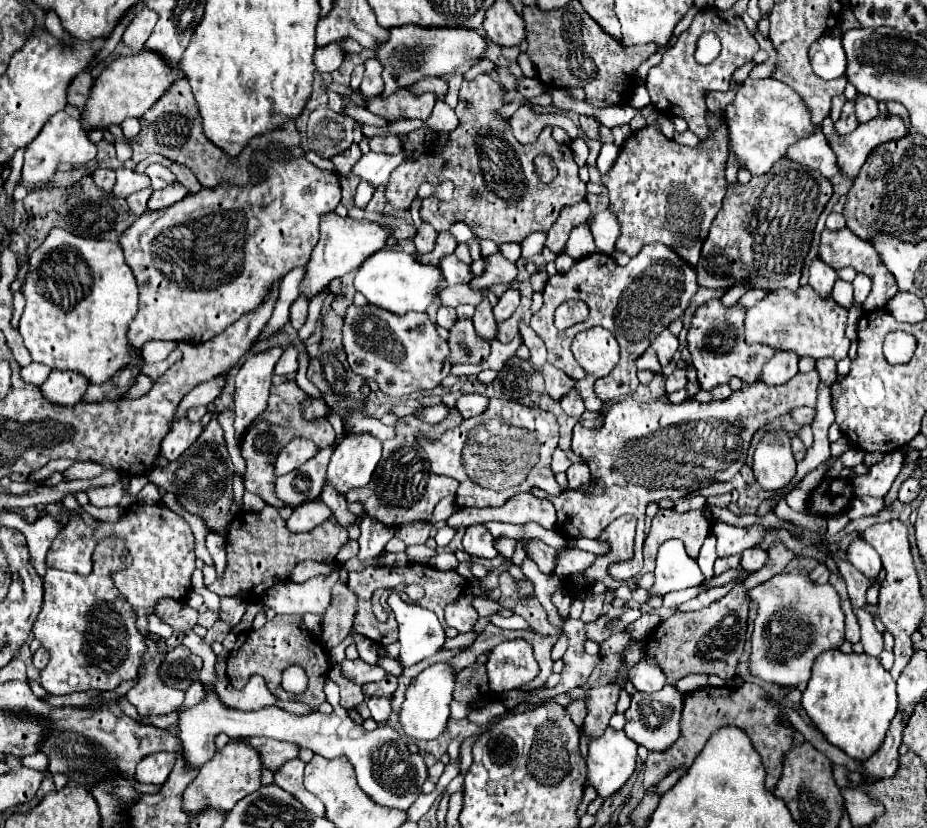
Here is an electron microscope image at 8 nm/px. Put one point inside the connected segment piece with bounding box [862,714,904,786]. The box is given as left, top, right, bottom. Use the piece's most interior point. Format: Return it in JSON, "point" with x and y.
{"point":[884,764]}

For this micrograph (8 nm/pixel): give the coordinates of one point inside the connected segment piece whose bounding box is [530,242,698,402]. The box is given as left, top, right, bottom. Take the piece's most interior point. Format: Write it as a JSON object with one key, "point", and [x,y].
{"point":[636,302]}

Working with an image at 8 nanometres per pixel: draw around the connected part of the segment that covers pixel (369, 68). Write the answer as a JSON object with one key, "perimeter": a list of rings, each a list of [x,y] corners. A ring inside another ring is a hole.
{"perimeter":[[[368,60],[366,64],[366,72],[364,72],[364,80],[360,86],[360,92],[366,98],[378,96],[384,92],[384,82],[382,82],[382,64],[378,60]]]}

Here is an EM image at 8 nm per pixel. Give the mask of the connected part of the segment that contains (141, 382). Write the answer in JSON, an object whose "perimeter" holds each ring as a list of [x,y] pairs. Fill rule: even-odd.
{"perimeter":[[[136,376],[136,382],[134,382],[134,386],[122,396],[122,398],[126,398],[126,400],[132,400],[132,398],[142,398],[148,390],[150,390],[150,386],[152,386],[152,380],[150,378],[146,378],[146,376]]]}

